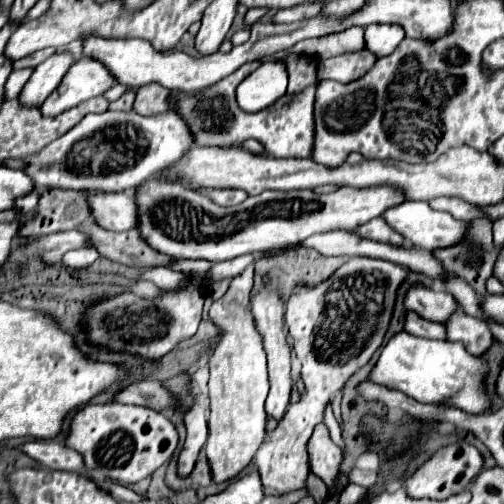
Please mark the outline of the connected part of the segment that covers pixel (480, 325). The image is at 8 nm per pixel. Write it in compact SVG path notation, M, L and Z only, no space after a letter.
M456 312L448 322L448 340L462 342L466 352L472 356L482 356L492 346L492 332L484 320L476 320L464 312Z

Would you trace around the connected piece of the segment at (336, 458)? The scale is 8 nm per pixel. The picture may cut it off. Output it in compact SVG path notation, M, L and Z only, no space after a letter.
M318 424L308 442L310 470L328 486L328 494L338 478L338 470L342 464L342 450L330 440L326 424Z

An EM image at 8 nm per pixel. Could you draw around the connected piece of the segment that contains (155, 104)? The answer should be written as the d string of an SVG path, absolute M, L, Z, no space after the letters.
M148 84L138 88L136 92L136 100L134 100L134 112L142 114L142 116L154 116L154 114L162 114L168 110L166 104L166 96L170 90L158 86L158 84Z

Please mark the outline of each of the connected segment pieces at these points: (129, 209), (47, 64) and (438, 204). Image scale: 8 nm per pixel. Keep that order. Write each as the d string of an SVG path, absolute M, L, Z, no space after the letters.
M90 192L86 200L92 208L92 220L98 226L114 232L132 230L138 226L132 192Z
M62 52L62 54L52 54L48 60L44 60L40 66L34 68L30 80L26 82L20 102L26 106L40 106L60 84L68 68L74 64L72 54Z
M434 198L428 202L430 208L434 210L442 210L442 212L448 212L452 214L454 218L460 218L460 220L476 220L476 218L486 218L486 214L482 210L478 210L474 204L468 204L464 202L462 198Z

